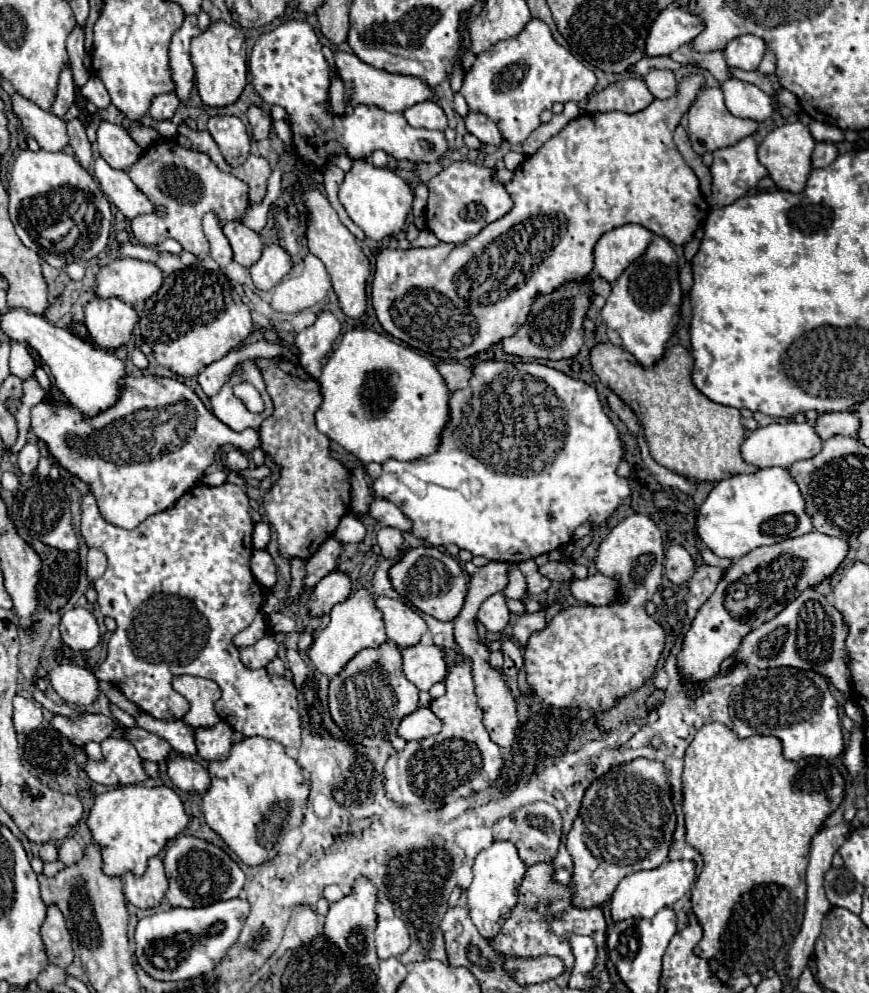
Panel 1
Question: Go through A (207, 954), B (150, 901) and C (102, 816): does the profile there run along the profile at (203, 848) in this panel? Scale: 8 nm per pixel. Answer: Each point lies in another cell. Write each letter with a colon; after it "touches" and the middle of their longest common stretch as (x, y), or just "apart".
A: touches (207, 904)
B: touches (166, 875)
C: touches (170, 841)

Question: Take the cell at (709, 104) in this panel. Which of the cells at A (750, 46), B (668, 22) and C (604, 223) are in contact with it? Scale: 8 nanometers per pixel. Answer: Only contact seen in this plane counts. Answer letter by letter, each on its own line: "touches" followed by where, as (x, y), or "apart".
A: apart
B: apart
C: touches (692, 103)

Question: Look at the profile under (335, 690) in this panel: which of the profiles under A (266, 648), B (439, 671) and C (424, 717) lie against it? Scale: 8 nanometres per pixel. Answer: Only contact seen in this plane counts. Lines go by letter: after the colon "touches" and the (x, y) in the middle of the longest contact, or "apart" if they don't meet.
A: apart
B: touches (404, 673)
C: touches (404, 716)

